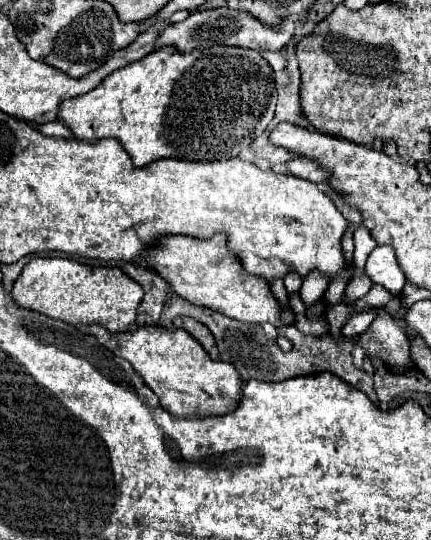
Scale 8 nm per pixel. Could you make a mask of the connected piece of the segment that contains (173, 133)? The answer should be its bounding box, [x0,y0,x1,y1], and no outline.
[58,46,278,168]

